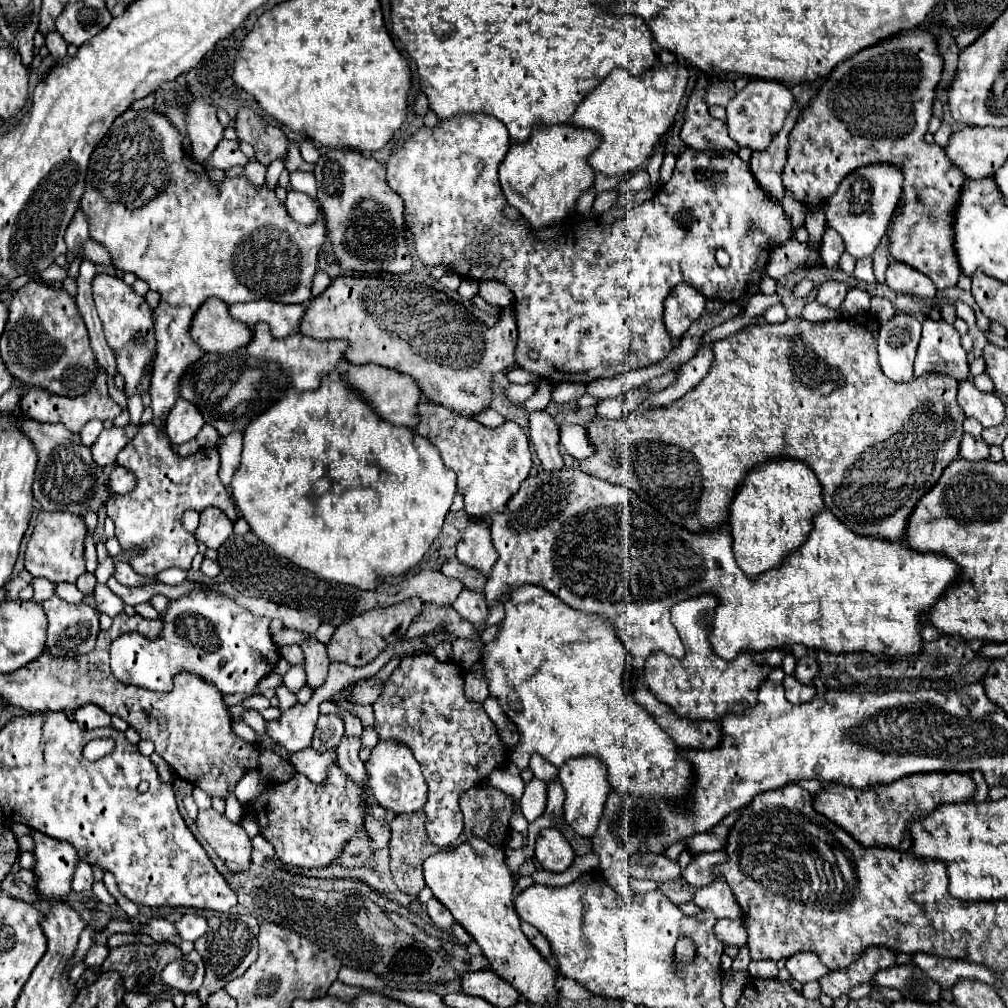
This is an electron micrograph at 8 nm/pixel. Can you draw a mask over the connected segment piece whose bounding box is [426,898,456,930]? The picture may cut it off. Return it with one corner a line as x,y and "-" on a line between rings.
436,898
428,900
426,910
428,910
428,916
432,918
432,922
442,930
450,930
456,924
456,920
450,914
450,910
446,910
446,906
442,906
442,902
438,902

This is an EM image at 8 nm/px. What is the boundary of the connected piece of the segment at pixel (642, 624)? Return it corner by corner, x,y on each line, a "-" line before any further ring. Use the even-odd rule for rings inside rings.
570,466
552,472
542,470
536,476
526,478
520,484
520,490
506,502
506,508
502,512
486,514
486,522
490,524
492,544
498,552
498,560
484,589
489,608
487,628
503,620
499,619
499,613
495,613
498,596
526,584
536,584
576,610
610,618
626,650
640,660
658,650
664,650
674,658
684,658
682,642
670,622
670,608
676,602
702,594
712,594
718,600
714,616
706,622
706,628
710,630
708,642
714,654
724,660
736,660
740,654
754,654
792,644
804,644
828,652
868,650
886,658
918,654
922,646
918,634
920,618
924,610
928,610
942,592
954,584
958,574
958,566
942,554
916,552
900,542
858,536
838,522
830,510
822,510
812,518
812,530
806,542
792,550
782,560
780,568
766,570
752,580
736,566
728,520
714,530
704,530
700,534
688,532
666,520
650,504
646,504
644,510
644,500
632,490

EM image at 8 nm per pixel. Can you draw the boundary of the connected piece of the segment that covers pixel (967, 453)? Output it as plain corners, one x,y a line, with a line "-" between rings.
964,434
960,442
960,456
966,460
984,460
988,458
988,444
982,438

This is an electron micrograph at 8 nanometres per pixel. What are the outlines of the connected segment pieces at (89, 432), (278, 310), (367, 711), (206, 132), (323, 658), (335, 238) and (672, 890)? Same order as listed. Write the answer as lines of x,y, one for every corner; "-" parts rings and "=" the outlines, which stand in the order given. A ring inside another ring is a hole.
90,420
90,422
82,428
82,432
80,432
80,440
82,440
84,444
92,446
92,444
96,442
96,438
100,436
102,430
104,430
104,424
102,424
100,420
=
266,300
242,302
230,306
230,314
234,318
240,318
248,326
254,326
258,322
268,322
276,338
288,338
292,334
298,334
304,312
306,312
306,304
286,306
278,302
266,302
=
344,700
344,702
338,702
336,706
338,706
340,710
344,710
344,712
350,712
350,714
358,716
364,728
370,728
370,726
374,724
374,714
372,714
372,706
356,706
356,704
350,704
350,702
346,702
346,700
=
200,98
190,102
190,110
186,112
188,120
188,136
192,142
190,156
206,164
208,156
216,150
218,142
224,138
224,126
216,118
216,108
=
314,636
304,642
300,646
304,650
306,656
306,674
308,674
308,686
312,688
320,688
322,682
326,682
326,674
328,674
328,654
326,654
326,646
320,644
=
328,150
316,162
314,176
318,184
316,198
326,216
326,236
344,270
362,274
404,274
412,270
406,208
388,186
380,162
354,150
=
678,878
678,880
672,880
672,882
666,882
666,884
660,884
660,892
674,904
684,904
684,902
690,902
696,894
696,886
690,886
684,878

